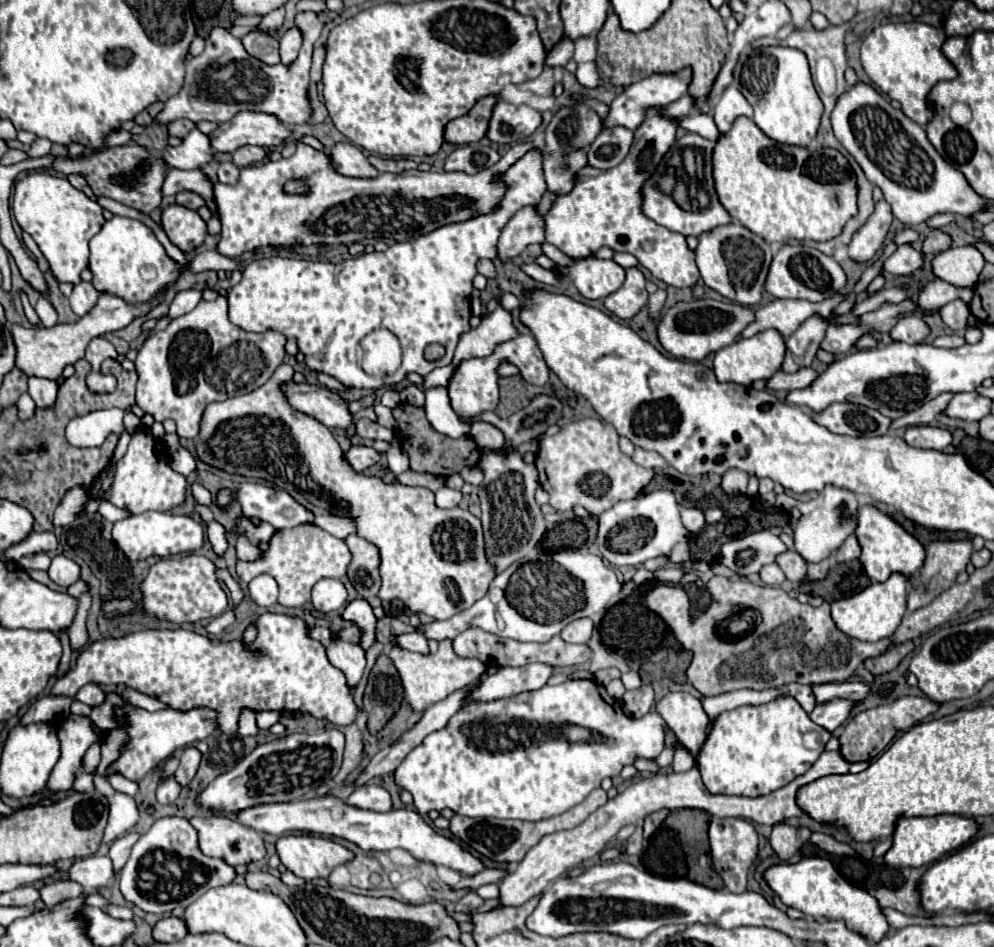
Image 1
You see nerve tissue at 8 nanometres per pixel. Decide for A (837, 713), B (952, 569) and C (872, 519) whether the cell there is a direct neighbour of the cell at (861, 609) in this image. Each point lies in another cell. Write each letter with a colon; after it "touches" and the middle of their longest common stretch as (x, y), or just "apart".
A: apart
B: touches (905, 597)
C: touches (890, 576)

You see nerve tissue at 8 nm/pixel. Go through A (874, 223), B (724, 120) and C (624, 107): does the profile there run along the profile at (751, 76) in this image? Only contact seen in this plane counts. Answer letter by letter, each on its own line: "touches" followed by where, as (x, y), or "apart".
A: apart
B: touches (742, 94)
C: apart

